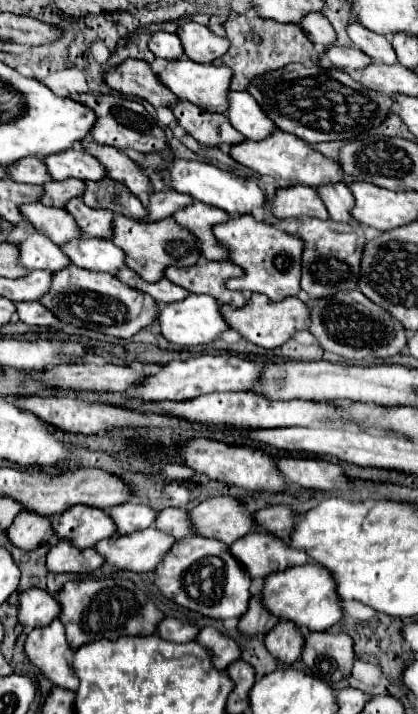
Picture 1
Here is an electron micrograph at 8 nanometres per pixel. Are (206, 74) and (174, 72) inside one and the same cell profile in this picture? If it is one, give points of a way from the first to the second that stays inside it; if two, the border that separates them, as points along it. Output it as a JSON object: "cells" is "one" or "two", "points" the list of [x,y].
{"cells":"one","points":[[190,74]]}

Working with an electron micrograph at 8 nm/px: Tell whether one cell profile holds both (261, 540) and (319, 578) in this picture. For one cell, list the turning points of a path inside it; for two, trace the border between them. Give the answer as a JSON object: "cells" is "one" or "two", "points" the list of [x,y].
{"cells":"two","points":[[264,578],[274,572],[306,565],[310,560]]}

